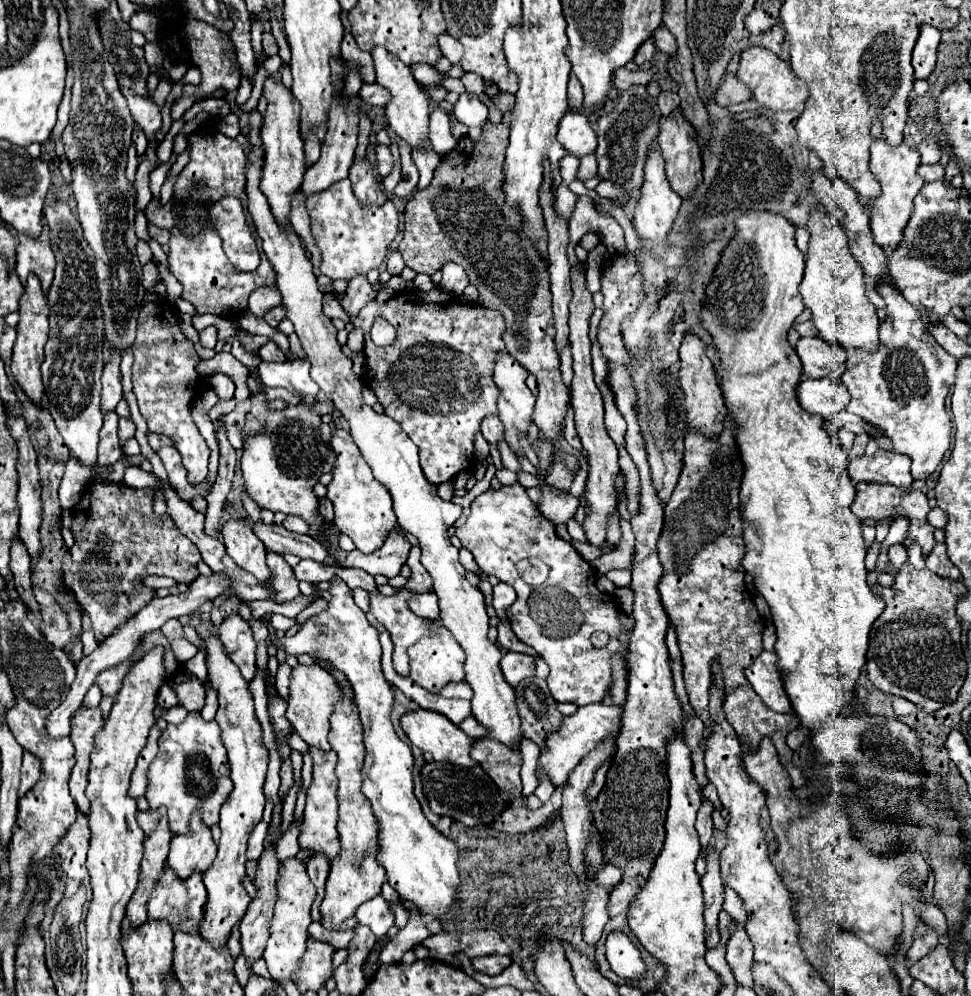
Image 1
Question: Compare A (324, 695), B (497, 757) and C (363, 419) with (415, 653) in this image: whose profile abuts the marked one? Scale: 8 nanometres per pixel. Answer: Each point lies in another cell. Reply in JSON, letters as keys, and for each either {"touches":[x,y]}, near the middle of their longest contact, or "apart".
{"A":"apart","B":"apart","C":{"touches":[457,643]}}

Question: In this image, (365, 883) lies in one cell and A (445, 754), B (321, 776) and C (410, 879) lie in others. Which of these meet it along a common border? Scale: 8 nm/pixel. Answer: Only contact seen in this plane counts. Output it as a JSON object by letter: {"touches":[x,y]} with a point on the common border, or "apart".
{"A":"apart","B":{"touches":[336,802]},"C":{"touches":[361,780]}}

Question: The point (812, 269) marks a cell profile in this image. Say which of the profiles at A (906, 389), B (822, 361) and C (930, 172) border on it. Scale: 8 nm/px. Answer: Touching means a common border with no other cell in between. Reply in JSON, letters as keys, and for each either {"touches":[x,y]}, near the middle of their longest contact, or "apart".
{"A":{"touches":[876,345]},"B":{"touches":[833,342]},"C":"apart"}

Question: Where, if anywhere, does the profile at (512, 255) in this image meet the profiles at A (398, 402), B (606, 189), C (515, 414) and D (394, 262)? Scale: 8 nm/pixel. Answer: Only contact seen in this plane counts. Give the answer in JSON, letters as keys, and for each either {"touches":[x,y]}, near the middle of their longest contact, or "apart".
{"A":{"touches":[501,317]},"B":"apart","C":{"touches":[517,362]},"D":{"touches":[401,255]}}

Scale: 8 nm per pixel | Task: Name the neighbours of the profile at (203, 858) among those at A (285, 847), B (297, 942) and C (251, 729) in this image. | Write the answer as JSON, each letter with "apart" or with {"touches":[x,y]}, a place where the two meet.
{"A":"apart","B":"apart","C":{"touches":[213,860]}}

